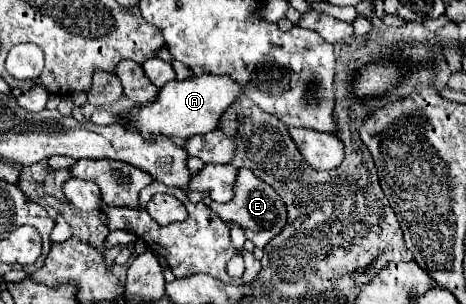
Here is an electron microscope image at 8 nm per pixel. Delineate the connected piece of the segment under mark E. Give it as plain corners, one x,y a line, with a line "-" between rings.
240,169
238,171
238,181
234,185
234,199
230,203
210,203
210,209
214,213
218,213
218,217
228,223
230,227
238,225
244,229
246,239
254,241
256,247
264,247
272,237
276,237
282,227
286,225
286,205
282,201
282,197
264,181
260,181
258,177
254,177
254,173
250,169

